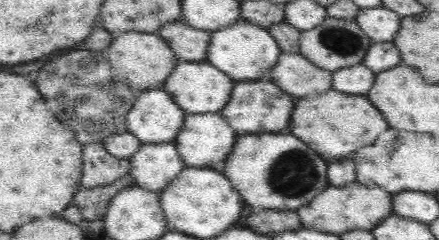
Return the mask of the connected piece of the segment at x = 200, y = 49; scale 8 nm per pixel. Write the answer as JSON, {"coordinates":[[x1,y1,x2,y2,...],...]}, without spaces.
{"coordinates":[[167,23,157,30,157,35,164,39,174,54,182,60,206,60,207,48,213,31,200,30,193,26]]}

